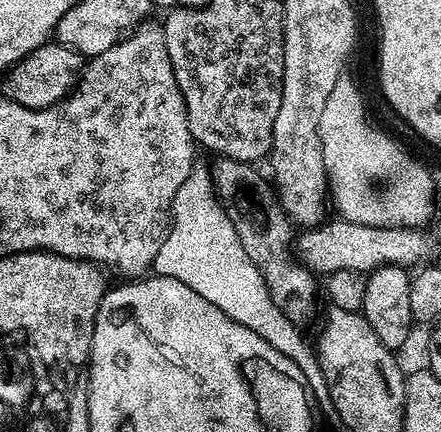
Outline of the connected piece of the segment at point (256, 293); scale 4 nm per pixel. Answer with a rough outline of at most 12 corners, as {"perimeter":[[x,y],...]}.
{"perimeter":[[191,170],[152,270],[268,340],[326,398],[317,353],[270,298],[218,201]]}

